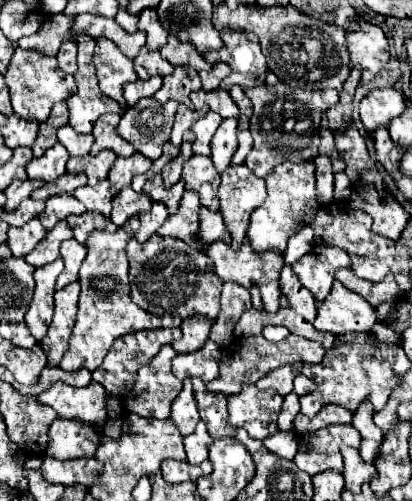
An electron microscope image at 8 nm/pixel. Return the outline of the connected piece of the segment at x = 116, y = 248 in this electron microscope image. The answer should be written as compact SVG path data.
M134 215L134 217L130 217L130 221L126 221L126 225L118 227L116 233L94 231L86 239L88 255L80 269L82 293L80 293L80 303L78 303L78 317L76 317L74 331L70 335L70 349L66 351L66 355L62 357L62 361L58 365L60 369L76 371L76 369L84 367L88 371L94 371L102 365L102 359L106 357L114 339L118 339L126 333L142 331L142 329L180 327L182 319L179 316L168 315L168 313L166 315L146 313L144 309L134 305L128 295L126 243L130 241L130 237L134 237L138 227L140 227L140 219L138 219L138 215Z

